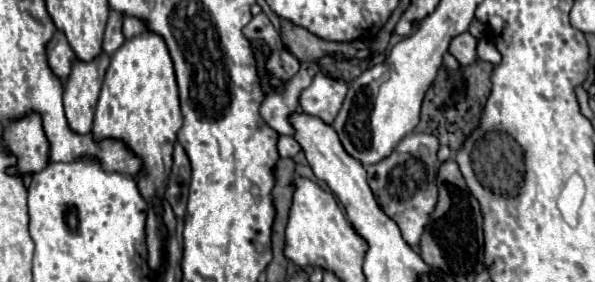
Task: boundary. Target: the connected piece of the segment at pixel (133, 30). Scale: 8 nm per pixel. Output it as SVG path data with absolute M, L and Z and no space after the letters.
M126 17L124 23L122 23L122 33L124 33L126 39L132 39L132 37L140 35L144 29L146 29L144 23L140 19L136 19L136 17Z

